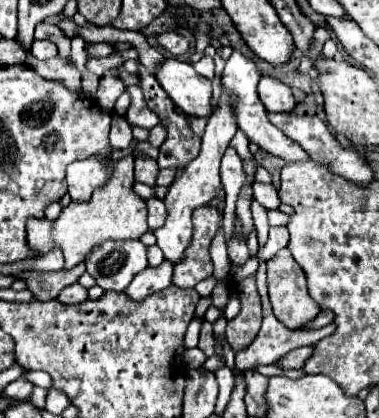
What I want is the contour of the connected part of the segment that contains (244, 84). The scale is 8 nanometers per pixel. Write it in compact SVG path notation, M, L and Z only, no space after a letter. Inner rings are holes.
M238 49L232 51L230 59L226 61L224 65L224 73L222 73L222 85L226 91L232 91L234 93L234 99L232 99L232 111L234 111L234 119L236 119L236 125L240 131L246 133L246 137L250 139L250 143L256 143L260 149L272 153L272 155L278 155L282 157L284 161L300 161L300 159L306 159L308 153L294 141L290 141L278 127L274 127L270 121L268 121L268 111L266 107L262 105L260 97L258 97L258 91L256 91L256 85L258 85L258 67L252 59L244 57Z

